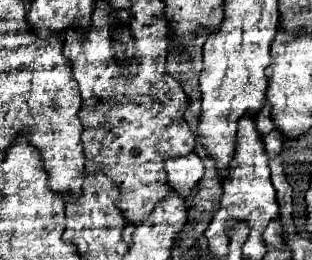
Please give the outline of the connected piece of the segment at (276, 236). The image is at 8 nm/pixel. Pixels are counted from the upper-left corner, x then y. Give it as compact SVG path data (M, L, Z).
M272 220L264 232L264 242L266 244L280 244L280 236L282 236L282 226L280 220Z

